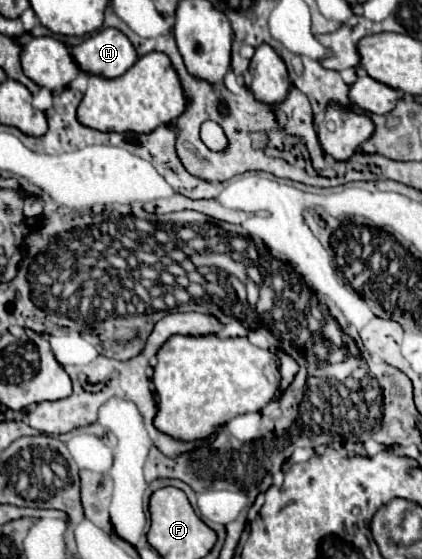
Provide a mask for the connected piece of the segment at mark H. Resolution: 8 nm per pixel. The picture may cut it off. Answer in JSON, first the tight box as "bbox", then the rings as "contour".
{"bbox":[71,28,137,78],"contour":[[[105,28],[105,30],[97,32],[97,34],[89,36],[79,46],[71,48],[71,56],[77,62],[81,72],[99,74],[103,78],[119,78],[137,60],[137,52],[135,52],[133,44],[129,42],[129,38],[125,34],[121,34],[119,30],[115,30],[115,28]]]}

